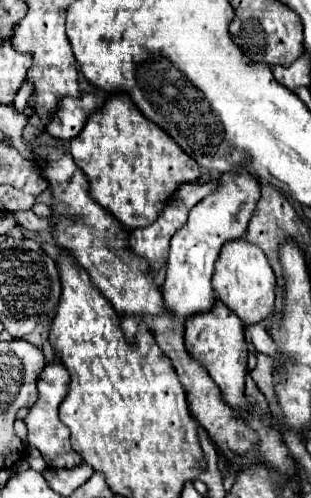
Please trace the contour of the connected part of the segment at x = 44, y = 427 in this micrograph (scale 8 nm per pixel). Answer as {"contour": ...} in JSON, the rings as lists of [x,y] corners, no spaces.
{"contour":[[[59,361],[45,365],[43,373],[39,375],[37,387],[39,387],[39,399],[37,399],[37,403],[31,407],[31,411],[25,417],[27,431],[29,431],[27,433],[27,443],[31,447],[39,449],[39,453],[43,455],[43,459],[45,459],[45,463],[49,467],[53,467],[53,469],[63,469],[63,467],[71,469],[71,467],[79,465],[83,459],[81,459],[81,455],[77,451],[71,449],[71,445],[69,445],[69,429],[57,417],[57,409],[59,409],[59,405],[65,399],[67,389],[69,389],[67,369],[63,369],[63,365]]]}

